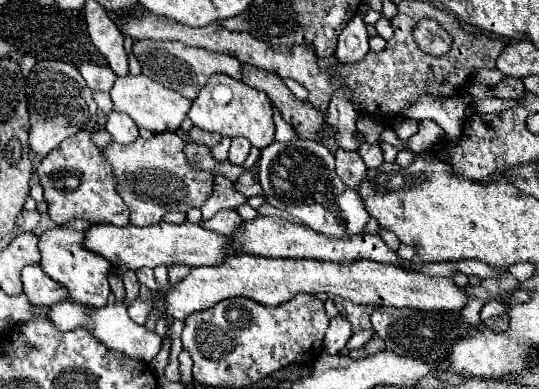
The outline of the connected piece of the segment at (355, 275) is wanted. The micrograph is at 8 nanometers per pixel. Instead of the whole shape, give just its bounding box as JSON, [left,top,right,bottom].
[166,254,468,320]

